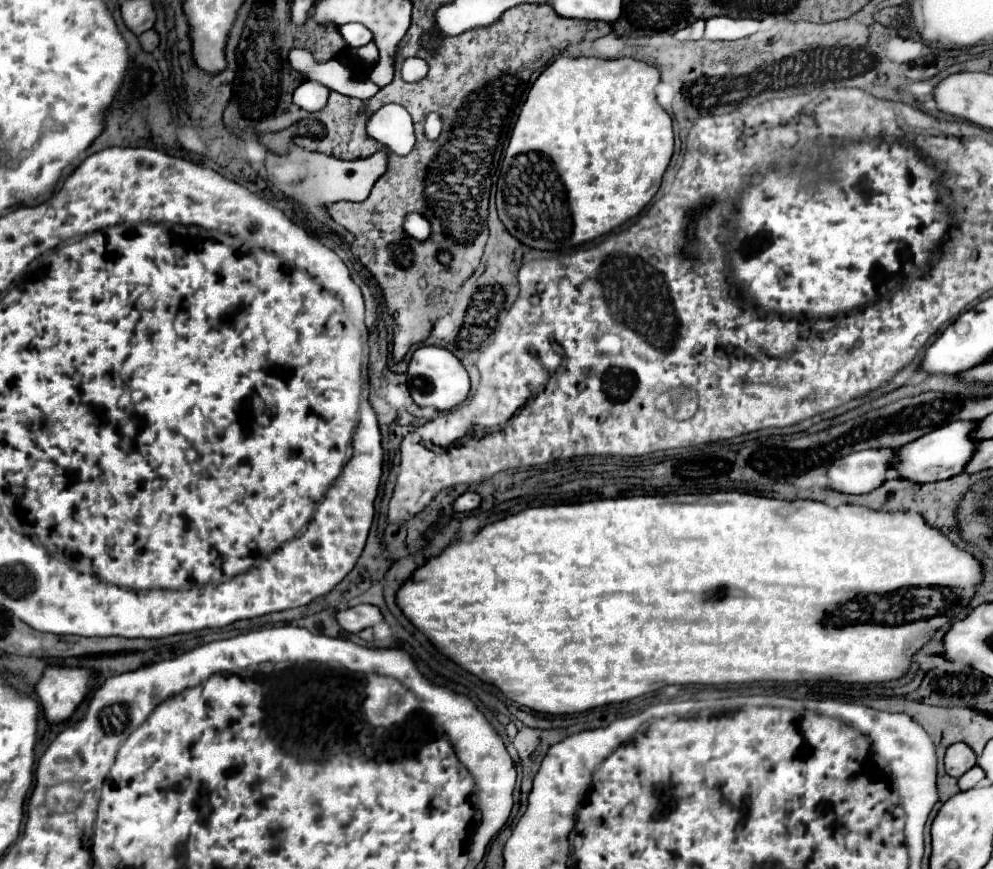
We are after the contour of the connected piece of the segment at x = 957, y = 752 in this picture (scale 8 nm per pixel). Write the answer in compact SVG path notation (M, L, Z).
M959 742L959 744L951 744L945 752L945 772L949 776L955 776L959 778L963 772L967 772L969 768L975 766L975 752Z

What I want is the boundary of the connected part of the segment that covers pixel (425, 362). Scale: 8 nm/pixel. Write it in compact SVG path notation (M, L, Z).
M419 346L413 352L413 358L409 362L407 386L409 386L411 398L417 406L421 406L421 408L431 406L431 408L443 412L443 410L451 410L451 408L459 406L467 398L471 382L469 382L469 374L463 368L463 364L449 350L437 348L437 346Z

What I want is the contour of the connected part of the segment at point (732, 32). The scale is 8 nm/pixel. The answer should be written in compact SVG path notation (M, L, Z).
M717 16L705 20L705 40L739 40L757 32L757 20L733 20L727 16Z

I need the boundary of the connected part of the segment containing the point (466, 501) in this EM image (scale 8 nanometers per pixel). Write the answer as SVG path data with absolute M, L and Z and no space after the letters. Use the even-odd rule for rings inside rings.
M465 492L463 496L459 496L459 498L455 500L453 508L455 508L457 512L471 512L471 510L479 508L479 504L481 504L481 496L479 496L477 492Z

